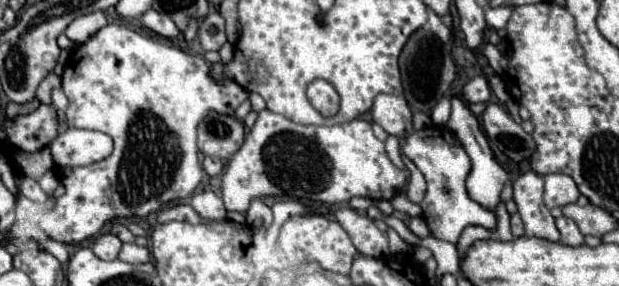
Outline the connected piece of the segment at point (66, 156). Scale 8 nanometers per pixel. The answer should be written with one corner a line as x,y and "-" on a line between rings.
70,127
52,141
50,151
58,167
82,167
106,159
112,147
112,137
102,131

